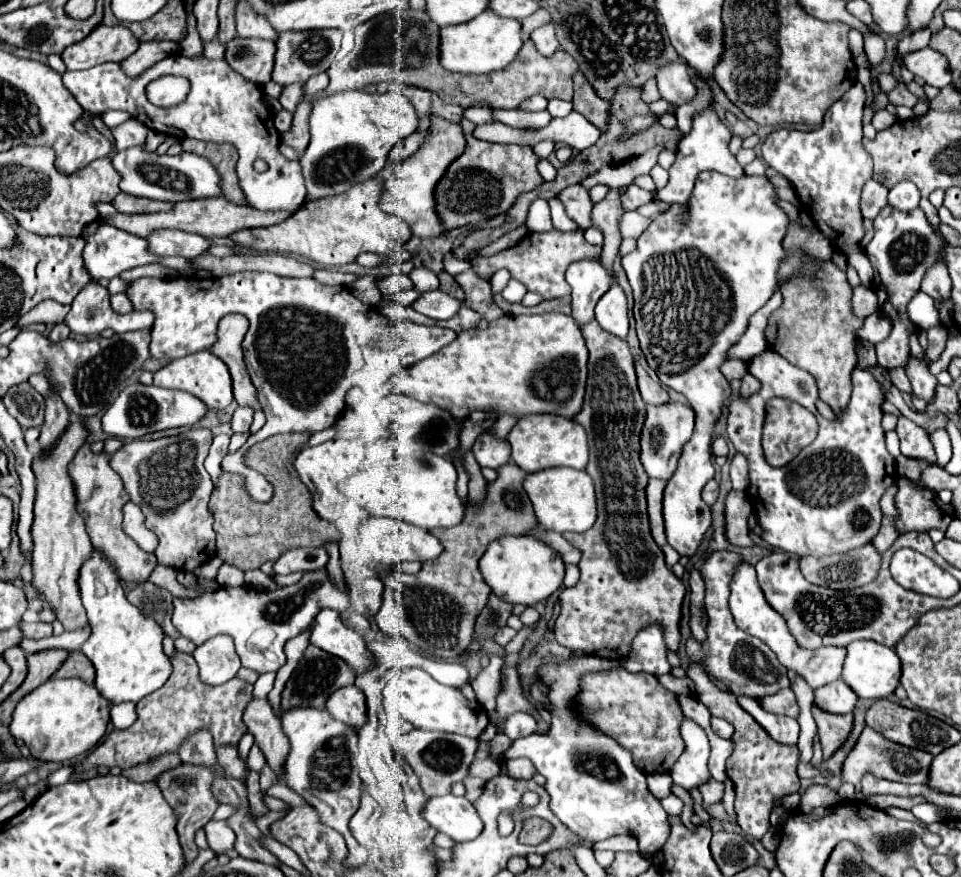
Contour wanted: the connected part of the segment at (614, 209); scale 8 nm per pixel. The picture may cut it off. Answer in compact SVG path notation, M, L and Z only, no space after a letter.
M611 189L609 195L593 207L593 225L603 231L605 243L603 243L603 263L611 271L611 263L619 251L621 245L621 233L619 233L619 221L623 217L623 207L617 199L617 189Z

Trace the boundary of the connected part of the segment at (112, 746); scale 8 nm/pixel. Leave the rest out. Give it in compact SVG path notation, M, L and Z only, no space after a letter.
M175 651L175 657L171 657L173 663L173 673L167 679L167 683L153 691L153 695L141 699L137 703L137 721L125 729L125 731L111 731L105 741L93 749L93 753L77 767L81 769L95 769L97 765L105 767L121 767L129 769L133 765L145 763L157 755L177 751L179 745L187 735L191 735L195 729L207 729L213 735L215 745L235 745L239 743L241 735L247 731L243 723L243 711L247 703L253 699L251 691L253 685L241 681L241 679L231 679L223 685L211 687L205 685L199 679L199 667L193 659L193 655Z

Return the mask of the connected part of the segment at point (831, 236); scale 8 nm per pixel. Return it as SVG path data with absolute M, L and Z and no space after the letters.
M857 81L825 115L819 129L803 133L795 129L779 129L763 141L763 159L775 171L785 175L797 189L803 207L811 213L811 219L819 231L847 255L865 287L871 285L873 269L867 255L861 251L859 241L863 237L863 217L859 211L859 197L865 181L873 175L873 159L864 149L861 139L861 119L865 105L865 89Z

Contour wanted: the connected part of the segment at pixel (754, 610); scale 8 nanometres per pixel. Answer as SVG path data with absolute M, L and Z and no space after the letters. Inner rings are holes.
M743 563L737 567L737 573L731 581L731 597L729 597L729 607L731 607L731 613L735 617L735 623L749 635L753 637L759 637L775 655L777 659L787 667L791 669L793 673L801 675L813 689L821 687L821 685L827 685L827 683L833 683L841 677L841 669L843 669L843 659L845 659L845 653L847 649L845 647L821 647L821 649L801 649L795 639L791 637L789 629L787 629L787 623L785 619L767 603L759 583L757 583L757 575L755 575L755 569L749 565L749 563Z

